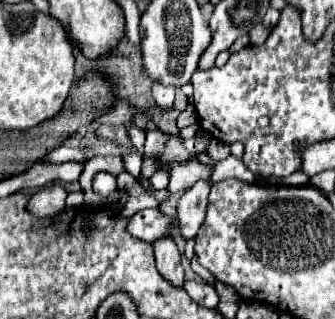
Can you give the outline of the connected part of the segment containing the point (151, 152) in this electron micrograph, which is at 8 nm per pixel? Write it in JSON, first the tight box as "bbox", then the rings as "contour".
{"bbox":[137,129,165,181],"contour":[[[159,129],[147,131],[145,155],[143,155],[143,167],[145,167],[145,173],[141,173],[141,177],[139,177],[137,181],[147,179],[147,177],[151,177],[151,175],[153,175],[153,171],[155,171],[155,167],[153,167],[153,165],[155,165],[155,163],[151,163],[151,161],[155,161],[155,155],[163,151],[163,143],[165,143],[165,135],[163,135]]]}

